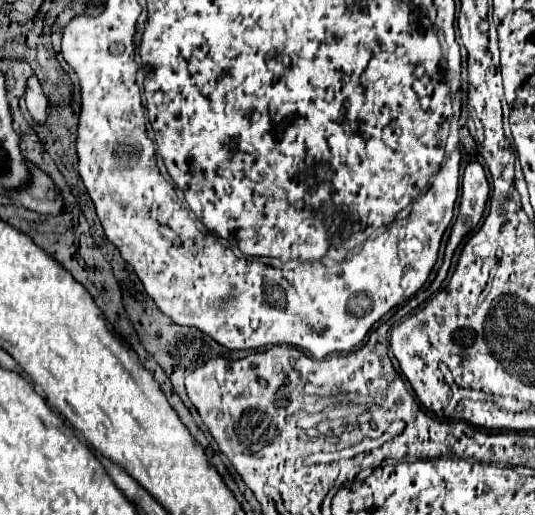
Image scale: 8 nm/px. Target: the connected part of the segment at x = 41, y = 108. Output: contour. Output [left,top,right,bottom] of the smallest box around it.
[26,76,48,124]

